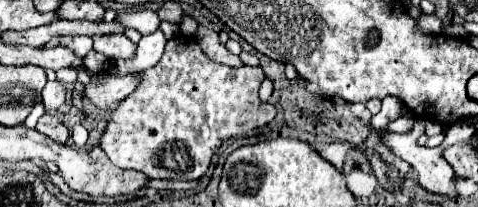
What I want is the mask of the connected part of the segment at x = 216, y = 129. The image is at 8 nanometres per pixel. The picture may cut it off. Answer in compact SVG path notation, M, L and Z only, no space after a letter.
M175 36L173 40L169 40L163 60L159 60L159 64L151 70L141 72L141 76L141 86L123 102L119 102L117 110L109 114L107 130L101 138L101 148L115 166L139 170L149 178L199 180L207 172L211 158L219 150L223 140L233 136L247 136L249 132L263 128L275 118L275 106L261 102L257 96L259 84L265 78L261 68L231 68L217 64L201 52L195 40L187 36Z

